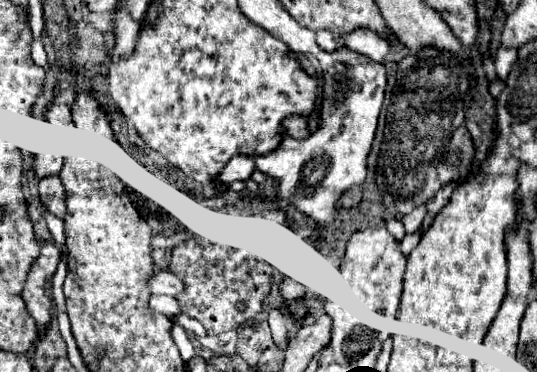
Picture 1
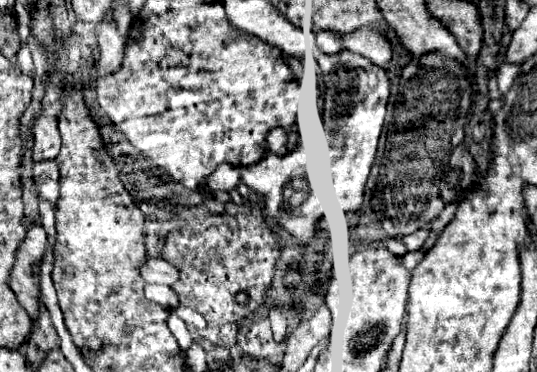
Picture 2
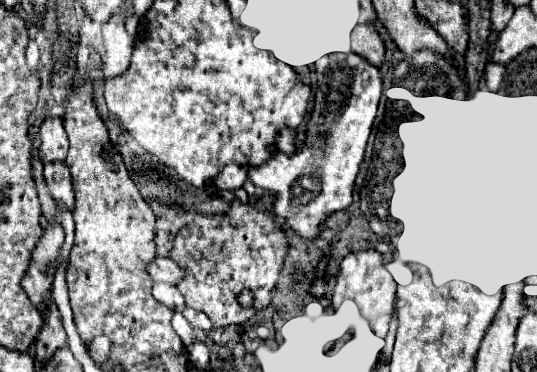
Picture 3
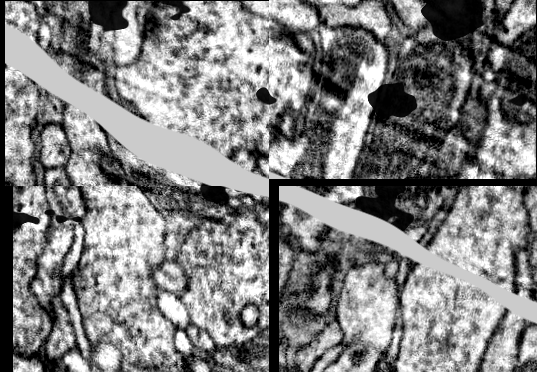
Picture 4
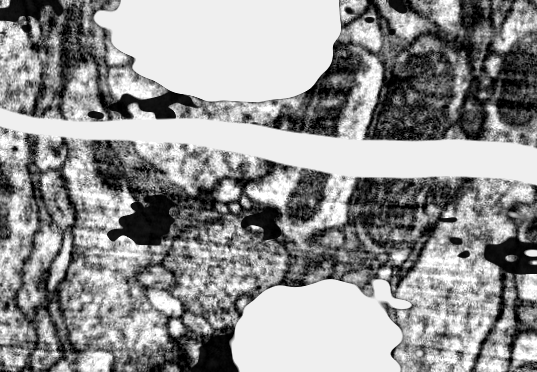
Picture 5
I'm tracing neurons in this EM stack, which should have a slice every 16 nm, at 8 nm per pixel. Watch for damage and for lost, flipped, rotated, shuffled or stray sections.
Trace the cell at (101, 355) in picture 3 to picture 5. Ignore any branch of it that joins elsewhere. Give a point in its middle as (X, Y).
(97, 366)

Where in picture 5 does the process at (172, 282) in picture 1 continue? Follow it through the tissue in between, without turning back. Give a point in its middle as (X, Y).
(158, 277)

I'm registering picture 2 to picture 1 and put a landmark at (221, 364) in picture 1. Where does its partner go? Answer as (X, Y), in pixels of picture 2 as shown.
(221, 356)

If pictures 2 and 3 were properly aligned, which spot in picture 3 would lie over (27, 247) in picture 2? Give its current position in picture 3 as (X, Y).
(46, 247)

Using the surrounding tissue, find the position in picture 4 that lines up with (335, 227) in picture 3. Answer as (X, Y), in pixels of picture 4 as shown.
(338, 240)

